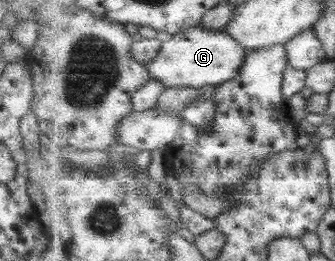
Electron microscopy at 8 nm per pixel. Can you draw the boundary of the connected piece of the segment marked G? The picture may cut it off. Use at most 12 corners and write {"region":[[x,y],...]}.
{"region":[[201,26],[163,41],[147,69],[172,87],[235,79],[248,50]]}

